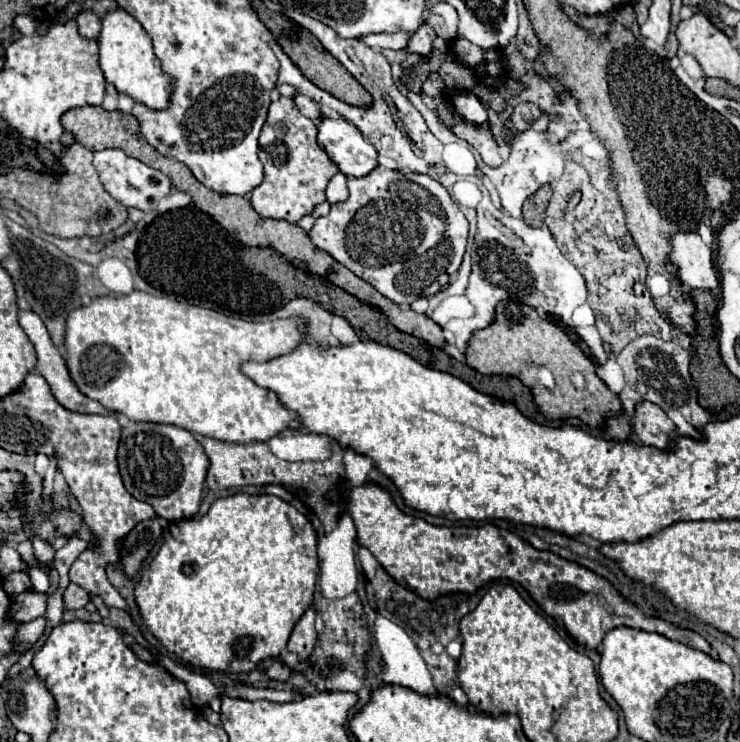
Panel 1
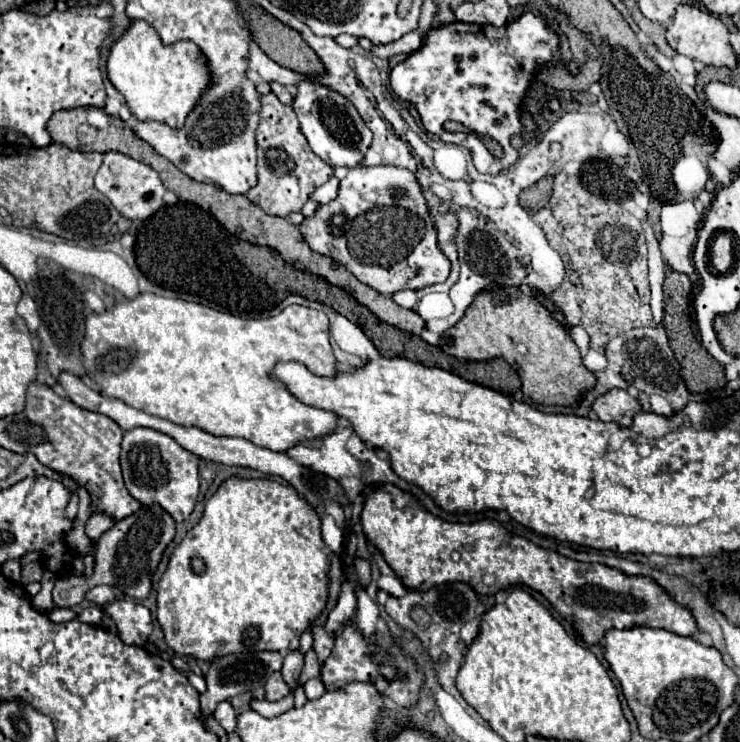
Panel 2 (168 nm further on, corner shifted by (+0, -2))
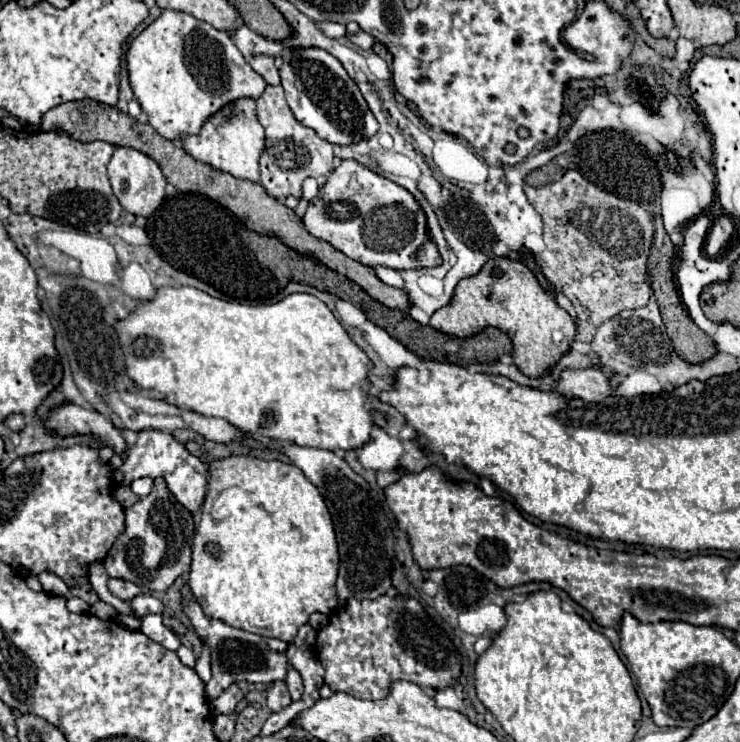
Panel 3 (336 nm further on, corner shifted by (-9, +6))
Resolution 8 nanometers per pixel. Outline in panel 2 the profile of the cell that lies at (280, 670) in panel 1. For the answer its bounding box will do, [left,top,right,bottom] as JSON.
[265,672,289,702]

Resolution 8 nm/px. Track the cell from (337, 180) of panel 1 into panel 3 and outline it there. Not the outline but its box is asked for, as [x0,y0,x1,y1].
[302,178,322,200]

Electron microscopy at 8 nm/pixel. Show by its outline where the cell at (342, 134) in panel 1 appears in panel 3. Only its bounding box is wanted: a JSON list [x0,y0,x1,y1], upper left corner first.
[280,48,378,146]

